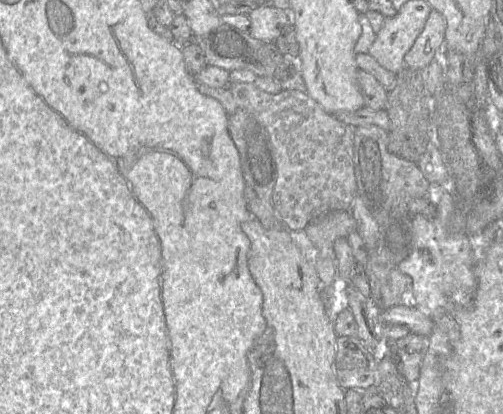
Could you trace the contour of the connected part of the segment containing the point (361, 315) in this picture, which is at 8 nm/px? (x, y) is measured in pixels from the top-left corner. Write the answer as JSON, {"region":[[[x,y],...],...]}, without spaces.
{"region":[[[351,284],[347,286],[346,293],[349,309],[353,312],[358,327],[357,337],[379,364],[390,351],[386,338],[382,336],[385,324],[378,320],[381,310],[377,308],[371,297],[365,297]]]}

